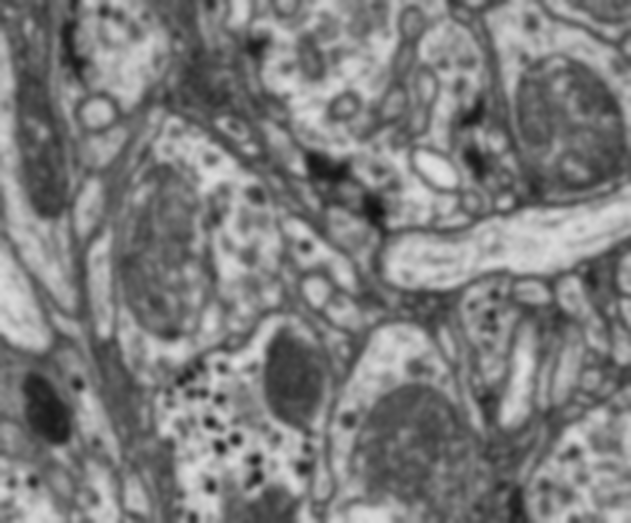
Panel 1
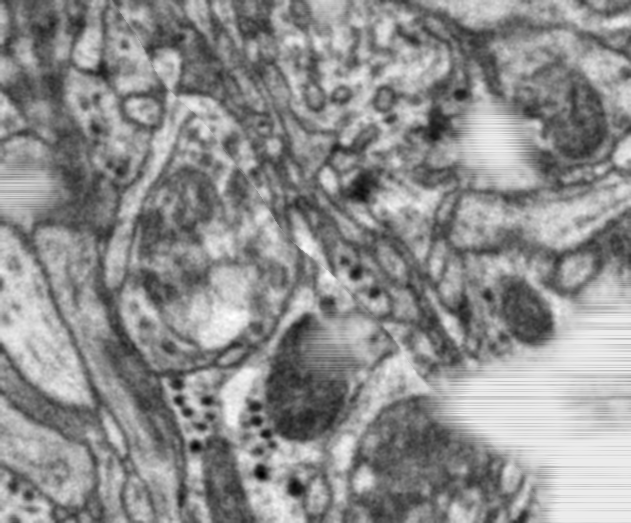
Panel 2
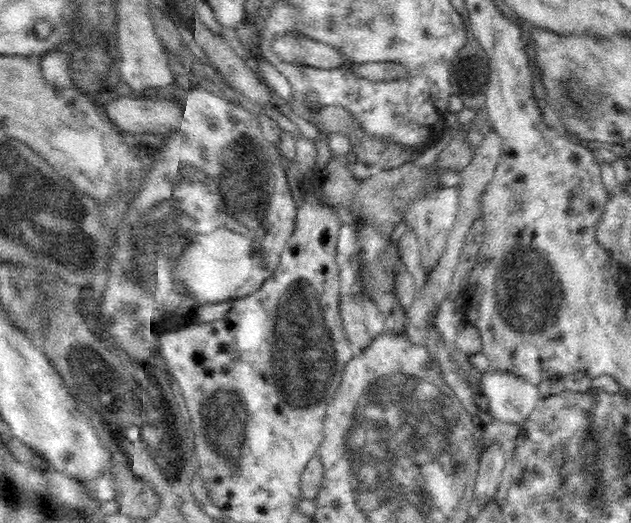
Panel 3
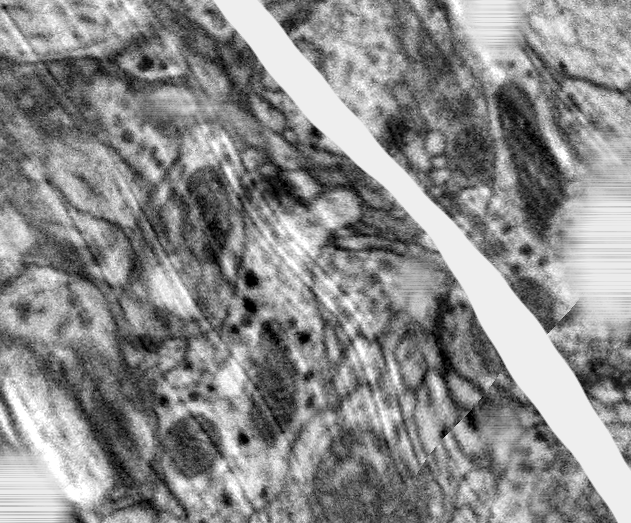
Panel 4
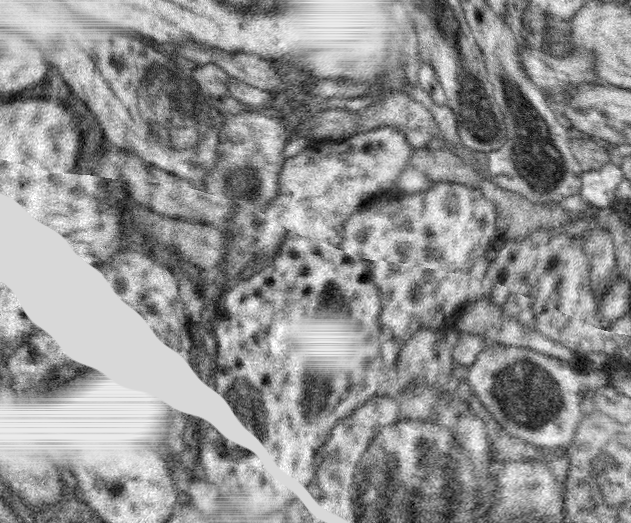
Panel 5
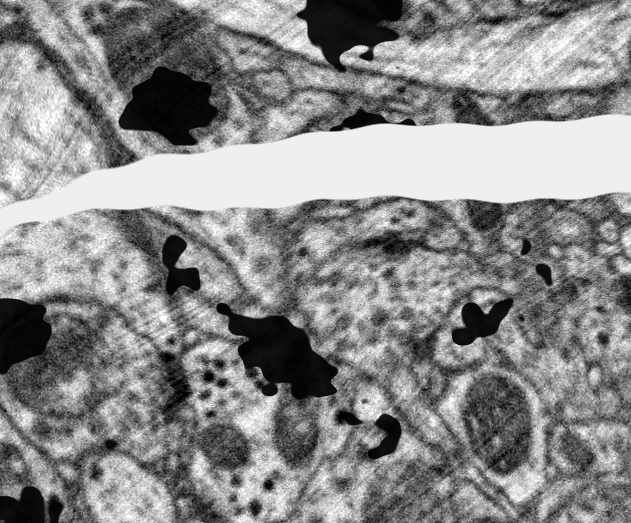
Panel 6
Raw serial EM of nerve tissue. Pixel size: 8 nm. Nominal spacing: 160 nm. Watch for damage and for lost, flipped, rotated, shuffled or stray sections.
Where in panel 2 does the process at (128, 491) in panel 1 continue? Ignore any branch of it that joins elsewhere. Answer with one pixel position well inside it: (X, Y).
(138, 503)

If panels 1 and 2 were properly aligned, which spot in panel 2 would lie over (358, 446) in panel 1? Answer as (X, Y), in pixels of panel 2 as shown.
(366, 458)

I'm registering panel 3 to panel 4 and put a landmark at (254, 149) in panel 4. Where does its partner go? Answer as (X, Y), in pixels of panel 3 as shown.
(293, 126)

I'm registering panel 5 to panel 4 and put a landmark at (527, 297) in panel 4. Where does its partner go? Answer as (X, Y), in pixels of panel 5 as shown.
(521, 262)

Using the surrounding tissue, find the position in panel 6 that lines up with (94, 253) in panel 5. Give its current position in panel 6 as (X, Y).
(48, 265)

